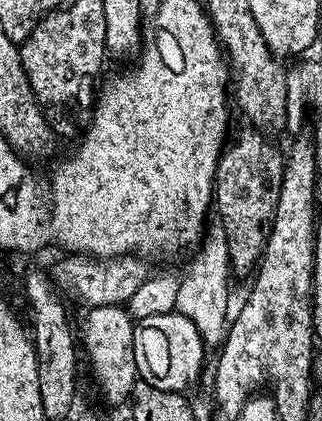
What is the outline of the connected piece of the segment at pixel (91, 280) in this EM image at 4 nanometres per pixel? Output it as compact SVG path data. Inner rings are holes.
M119 254L112 258L89 258L87 256L60 256L50 269L50 281L65 299L73 298L84 308L93 306L119 306L126 304L134 296L143 282L150 276L150 269L143 257L134 254Z

